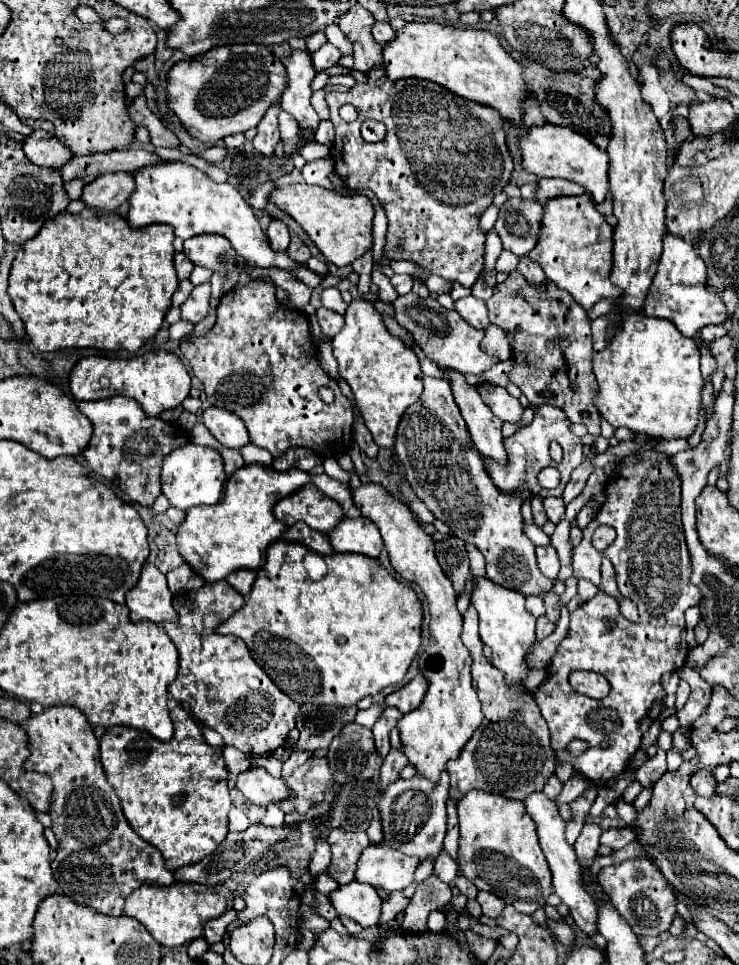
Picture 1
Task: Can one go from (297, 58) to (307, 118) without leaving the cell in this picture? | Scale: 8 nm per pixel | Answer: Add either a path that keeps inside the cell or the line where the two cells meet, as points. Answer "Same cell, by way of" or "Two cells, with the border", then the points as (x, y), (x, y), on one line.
Same cell, by way of (301, 109)

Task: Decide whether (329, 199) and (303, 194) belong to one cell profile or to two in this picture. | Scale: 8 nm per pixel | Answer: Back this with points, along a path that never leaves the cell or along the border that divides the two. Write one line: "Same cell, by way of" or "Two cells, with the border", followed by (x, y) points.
Same cell, by way of (316, 198)

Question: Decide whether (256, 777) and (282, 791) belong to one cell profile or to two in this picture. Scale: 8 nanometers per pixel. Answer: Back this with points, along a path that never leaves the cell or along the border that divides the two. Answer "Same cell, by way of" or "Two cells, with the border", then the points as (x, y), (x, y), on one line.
Same cell, by way of (270, 783)

